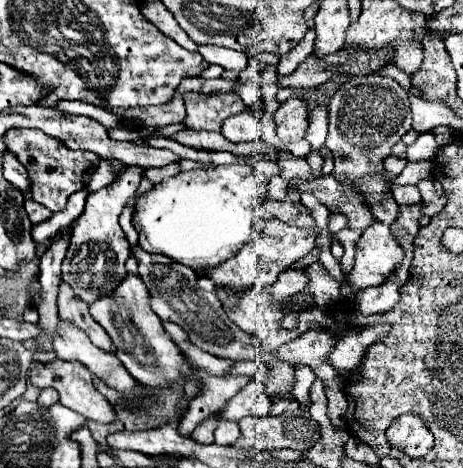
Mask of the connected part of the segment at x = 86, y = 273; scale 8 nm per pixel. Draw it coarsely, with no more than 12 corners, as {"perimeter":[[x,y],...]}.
{"perimeter":[[142,168],[88,196],[62,280],[86,304],[114,294],[130,244],[118,218]]}

